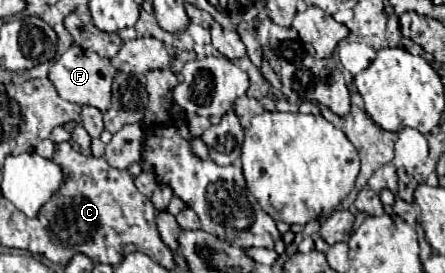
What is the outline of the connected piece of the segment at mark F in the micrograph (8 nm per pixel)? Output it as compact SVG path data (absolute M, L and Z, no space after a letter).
M73 44L65 54L61 54L53 66L49 68L49 80L53 82L53 86L57 88L59 96L67 102L75 102L79 106L87 104L87 106L95 106L101 112L109 110L109 102L111 102L111 80L113 80L115 68L111 66L109 60L97 56L95 52L89 54L85 52L81 46Z

